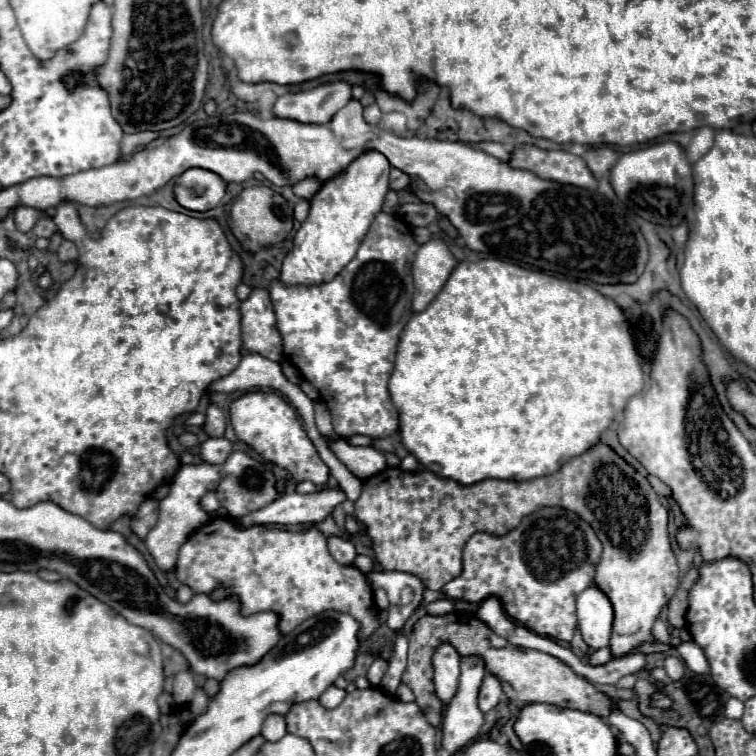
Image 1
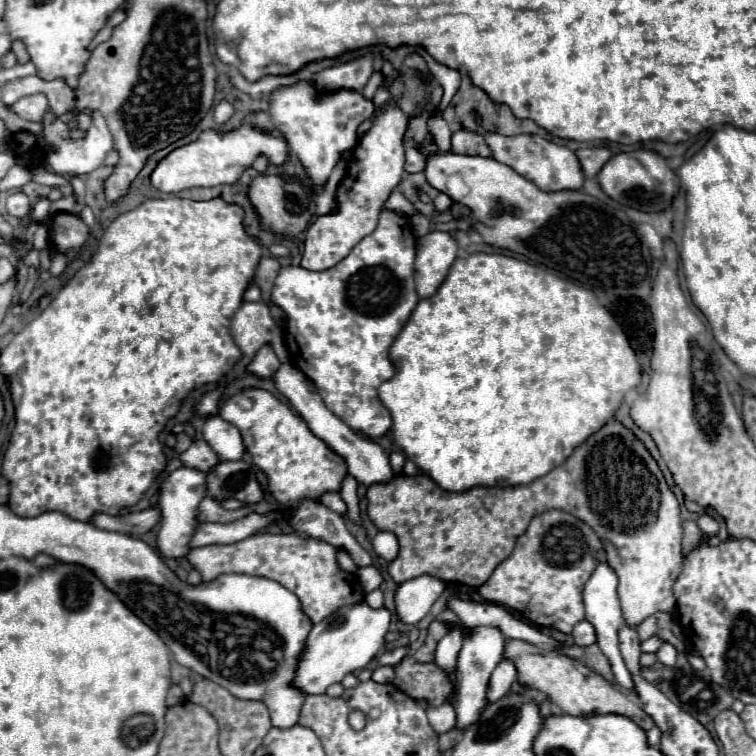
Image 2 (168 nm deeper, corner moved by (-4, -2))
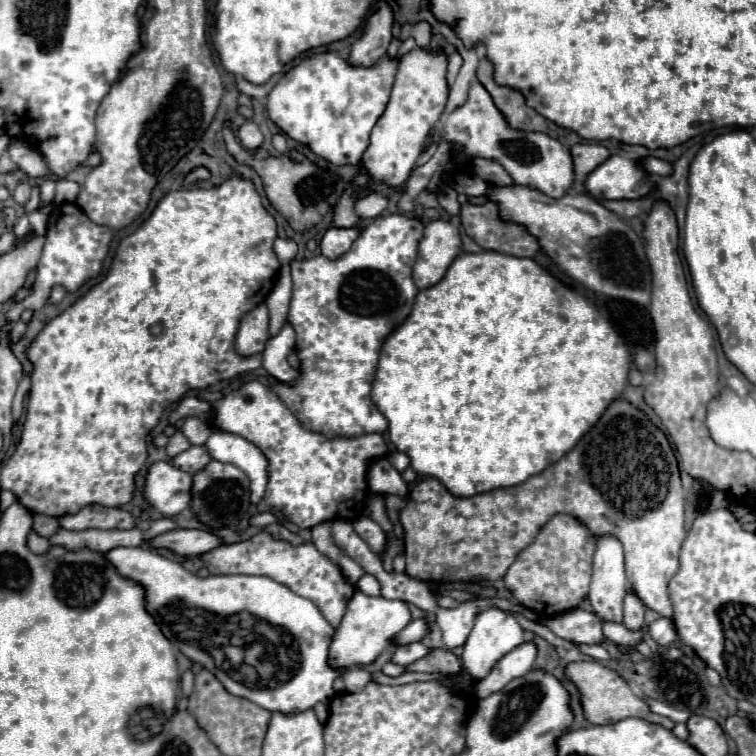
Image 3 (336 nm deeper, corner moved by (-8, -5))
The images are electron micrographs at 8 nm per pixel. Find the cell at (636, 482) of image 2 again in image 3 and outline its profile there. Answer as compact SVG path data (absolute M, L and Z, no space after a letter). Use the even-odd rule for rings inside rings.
M616 398L608 408L606 412L602 414L602 418L592 426L590 432L586 432L582 436L582 440L564 456L560 458L558 462L550 464L542 474L536 474L532 478L528 478L526 482L518 484L518 486L510 486L510 488L498 488L498 490L490 490L490 492L484 492L484 494L476 494L476 496L470 496L470 498L458 498L458 496L452 496L446 486L442 486L442 482L438 482L436 478L424 478L422 482L414 484L410 488L410 498L400 514L400 522L404 526L404 534L406 534L406 574L412 576L412 578L418 578L418 580L424 580L424 582L454 582L454 580L498 580L506 574L506 570L510 568L510 564L516 560L518 552L524 550L526 546L530 546L530 542L534 542L538 530L554 516L554 514L570 514L574 518L578 518L582 524L586 524L586 528L594 534L594 536L602 536L602 534L612 534L616 536L622 544L624 544L624 554L626 554L626 576L628 580L632 582L632 590L642 598L642 602L656 610L656 612L666 612L666 618L672 618L672 602L670 602L670 596L668 596L668 582L670 578L674 576L674 572L678 570L678 552L680 552L680 546L686 538L686 530L684 530L684 488L682 488L682 482L680 482L680 470L678 470L678 462L676 462L676 456L674 456L674 450L666 438L666 434L656 428L648 416L638 410L636 406L632 406L628 400L624 398Z

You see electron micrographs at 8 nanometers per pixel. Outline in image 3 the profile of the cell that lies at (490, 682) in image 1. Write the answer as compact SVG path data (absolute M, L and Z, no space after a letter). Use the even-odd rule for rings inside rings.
M522 642L520 646L516 646L512 652L508 652L494 664L494 668L490 670L490 674L484 680L480 680L476 684L476 688L474 688L476 696L486 698L492 692L502 690L510 680L526 674L534 664L536 654L538 654L538 648L534 642Z

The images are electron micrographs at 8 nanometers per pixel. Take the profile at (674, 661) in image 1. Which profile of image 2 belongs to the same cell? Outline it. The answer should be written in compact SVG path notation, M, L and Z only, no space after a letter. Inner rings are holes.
M664 643L664 645L656 651L656 655L658 655L658 661L660 661L660 663L664 663L666 667L674 667L676 657L678 657L678 651L674 649L674 645Z

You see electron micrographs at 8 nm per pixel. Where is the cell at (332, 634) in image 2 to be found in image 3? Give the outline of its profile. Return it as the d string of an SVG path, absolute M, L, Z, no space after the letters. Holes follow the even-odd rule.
M360 590L350 598L346 614L336 628L332 646L330 646L330 658L334 666L352 668L352 666L364 666L374 662L382 650L390 644L390 638L402 630L412 620L410 608L402 600L386 600L382 596L366 596Z

